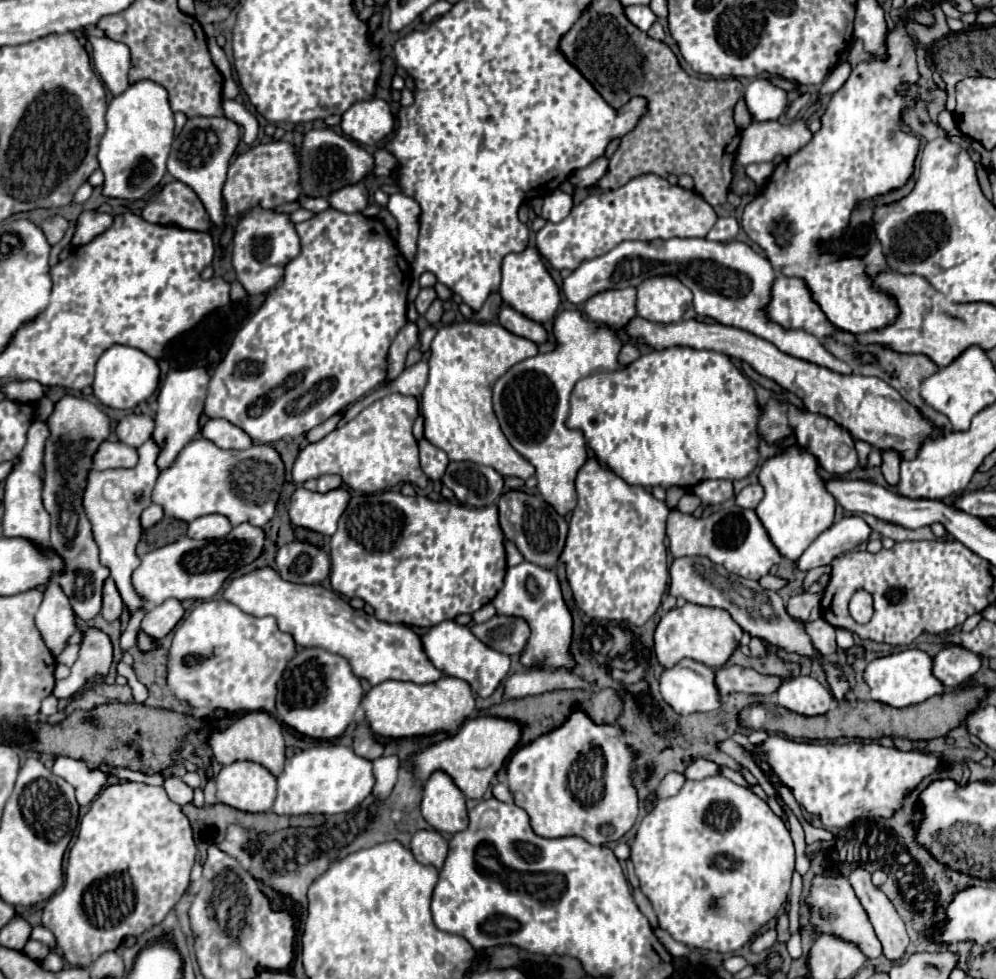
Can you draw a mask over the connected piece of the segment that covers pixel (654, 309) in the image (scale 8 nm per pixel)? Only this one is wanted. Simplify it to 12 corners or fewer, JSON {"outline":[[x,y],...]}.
{"outline":[[676,277],[638,287],[636,311],[654,323],[676,323],[692,293]]}

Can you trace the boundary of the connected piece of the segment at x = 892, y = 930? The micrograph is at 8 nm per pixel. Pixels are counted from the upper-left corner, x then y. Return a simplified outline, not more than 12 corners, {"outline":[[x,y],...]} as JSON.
{"outline":[[862,867],[850,873],[890,961],[908,945],[904,921]]}

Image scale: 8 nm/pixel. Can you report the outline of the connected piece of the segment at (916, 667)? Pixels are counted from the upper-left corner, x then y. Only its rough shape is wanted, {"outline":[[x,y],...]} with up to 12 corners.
{"outline":[[906,649],[870,661],[870,697],[916,705],[946,691],[932,659]]}

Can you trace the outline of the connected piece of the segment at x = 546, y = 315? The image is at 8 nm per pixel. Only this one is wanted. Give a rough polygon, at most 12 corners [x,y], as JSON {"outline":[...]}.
{"outline":[[532,247],[506,255],[500,295],[536,323],[554,319],[560,289]]}

